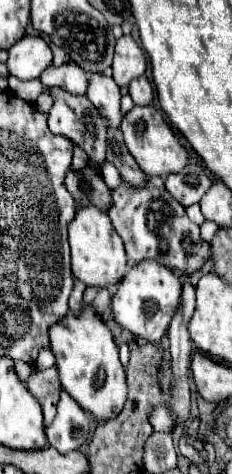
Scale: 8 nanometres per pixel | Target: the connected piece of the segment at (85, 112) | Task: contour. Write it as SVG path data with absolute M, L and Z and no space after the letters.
M48 88L48 92L54 98L54 106L48 114L50 130L76 142L88 154L90 164L102 164L106 160L106 120L98 114L98 110L94 110L94 104L88 102L86 96L76 96L62 88L56 90Z

